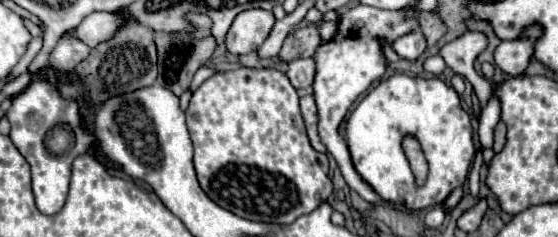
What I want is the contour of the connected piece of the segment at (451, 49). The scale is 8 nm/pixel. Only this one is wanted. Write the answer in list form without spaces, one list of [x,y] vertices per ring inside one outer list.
[[[467,32],[461,38],[449,42],[443,46],[441,50],[441,58],[445,60],[445,64],[459,76],[467,78],[473,84],[473,90],[481,102],[481,106],[485,106],[489,102],[491,96],[491,84],[479,76],[475,72],[475,58],[487,48],[487,36],[483,32]]]

